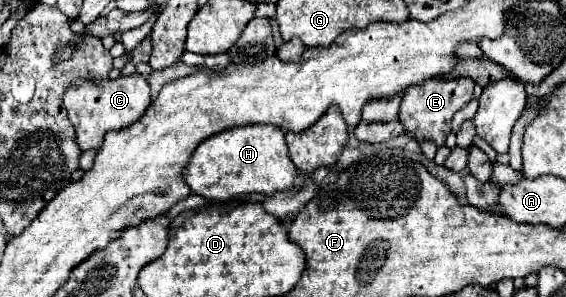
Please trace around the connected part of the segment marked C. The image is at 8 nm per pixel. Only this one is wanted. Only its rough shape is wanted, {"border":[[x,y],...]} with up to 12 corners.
{"border":[[138,72],[74,80],[64,106],[80,150],[140,120],[150,86]]}

